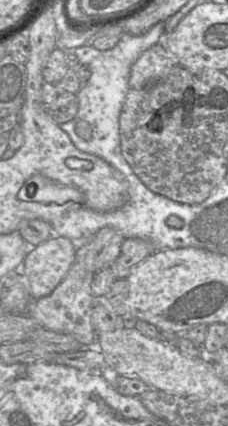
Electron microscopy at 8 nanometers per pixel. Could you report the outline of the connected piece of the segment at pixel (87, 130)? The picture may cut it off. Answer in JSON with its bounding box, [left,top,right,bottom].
[50,23,178,236]

